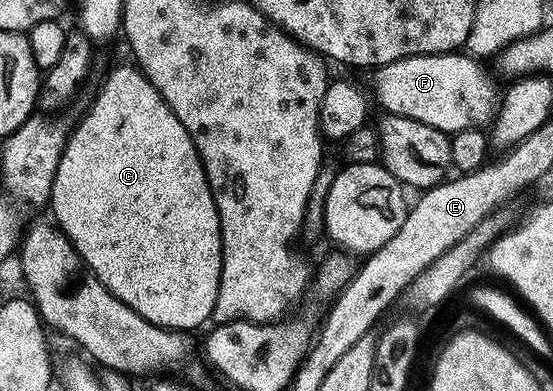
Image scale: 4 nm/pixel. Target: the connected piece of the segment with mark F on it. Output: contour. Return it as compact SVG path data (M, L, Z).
M449 53L447 55L411 55L405 59L399 59L393 63L388 63L384 67L375 68L374 74L376 75L372 79L372 91L371 94L374 96L376 94L376 99L378 102L384 106L383 110L389 115L405 115L410 117L414 121L422 121L426 125L431 127L437 127L439 131L447 131L449 133L455 133L458 131L467 131L473 125L484 125L480 123L485 123L485 125L491 124L493 122L494 116L498 110L498 91L496 95L496 87L492 84L492 79L490 76L484 72L483 62L477 61L473 56L467 53Z

